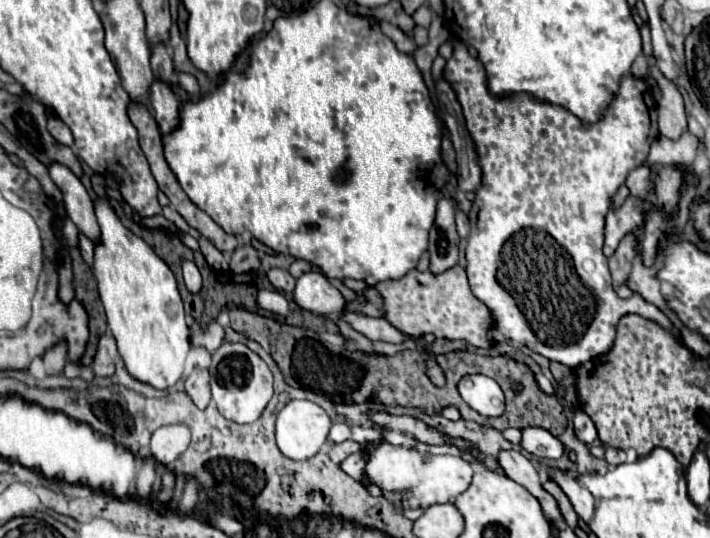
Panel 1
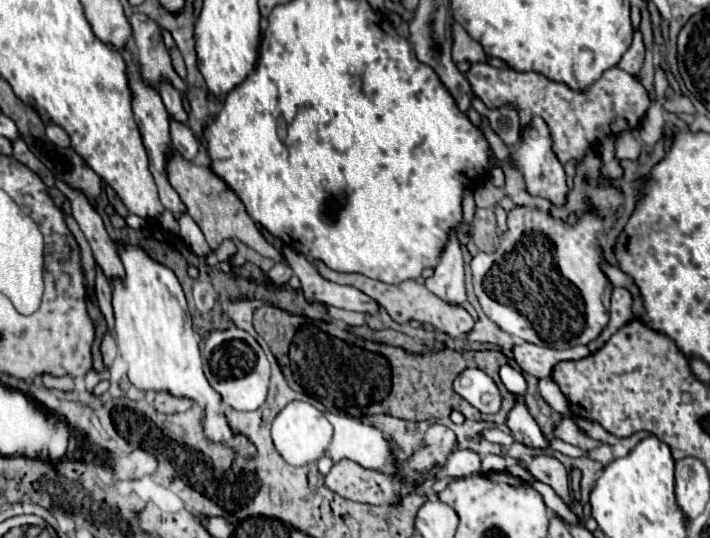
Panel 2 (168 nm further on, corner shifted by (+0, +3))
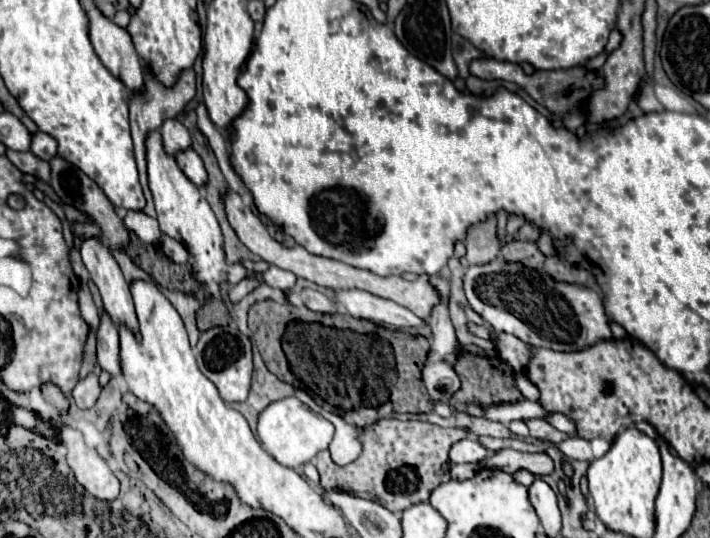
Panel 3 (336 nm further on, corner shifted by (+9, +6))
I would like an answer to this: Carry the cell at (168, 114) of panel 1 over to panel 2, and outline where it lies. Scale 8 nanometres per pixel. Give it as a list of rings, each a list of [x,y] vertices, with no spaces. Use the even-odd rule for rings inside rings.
[[[170,117],[170,139],[172,139],[172,147],[184,157],[184,159],[194,159],[198,149],[200,149],[200,143],[196,139],[196,135],[190,131],[188,125],[184,123],[178,123],[176,119]]]

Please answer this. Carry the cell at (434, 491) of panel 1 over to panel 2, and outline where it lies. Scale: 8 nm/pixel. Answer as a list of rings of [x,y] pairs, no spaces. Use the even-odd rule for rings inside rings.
[[[454,451],[448,457],[442,473],[446,477],[454,477],[454,479],[476,475],[476,473],[480,473],[480,455],[474,451]]]

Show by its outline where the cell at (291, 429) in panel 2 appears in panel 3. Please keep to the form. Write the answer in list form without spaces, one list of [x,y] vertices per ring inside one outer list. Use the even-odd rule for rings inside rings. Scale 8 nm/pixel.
[[[287,396],[271,402],[261,414],[257,424],[257,436],[263,448],[287,468],[301,468],[311,462],[321,450],[327,450],[333,438],[333,424],[327,422],[321,414],[313,412],[307,404],[299,402],[295,396]]]

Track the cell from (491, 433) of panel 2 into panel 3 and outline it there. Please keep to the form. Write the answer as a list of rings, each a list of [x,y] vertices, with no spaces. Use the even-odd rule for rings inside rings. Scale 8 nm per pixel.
[[[383,418],[371,426],[365,426],[361,436],[365,436],[363,452],[347,466],[337,466],[329,452],[317,454],[315,466],[321,474],[321,486],[353,496],[365,496],[365,500],[379,502],[393,514],[401,514],[413,504],[427,502],[439,484],[451,480],[449,448],[467,434],[459,428],[441,428],[421,420],[403,422],[397,418]]]

